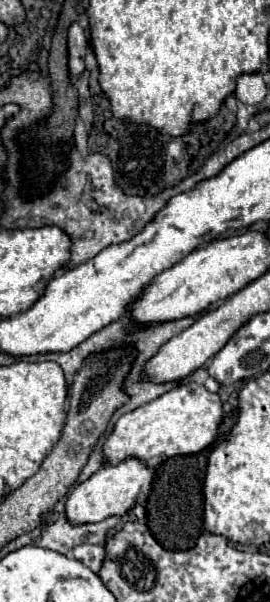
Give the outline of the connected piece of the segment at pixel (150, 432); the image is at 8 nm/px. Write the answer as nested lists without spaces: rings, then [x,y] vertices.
[[[197,382],[181,384],[117,420],[113,434],[105,442],[105,462],[121,462],[137,456],[155,468],[171,456],[201,452],[215,440],[221,420],[223,404],[219,394],[209,392]]]

